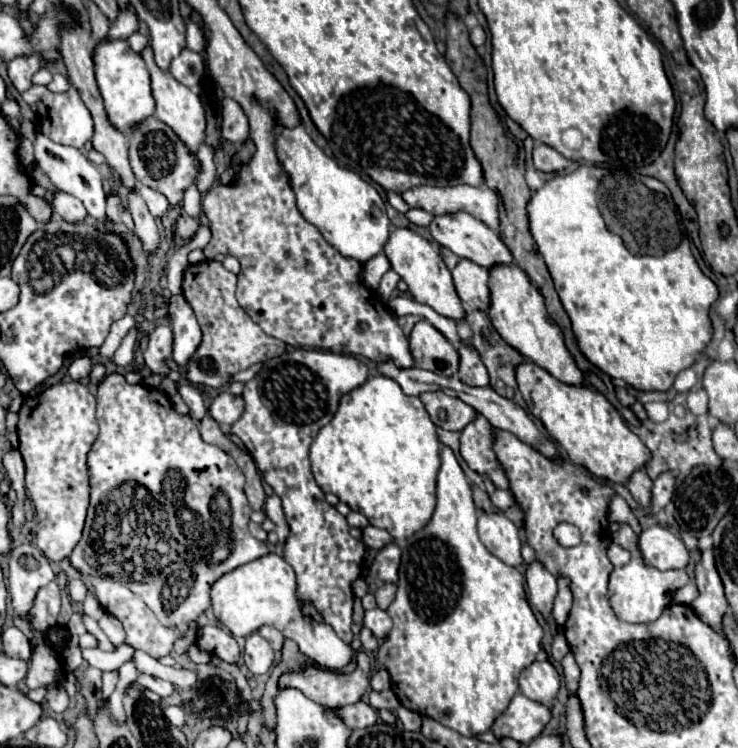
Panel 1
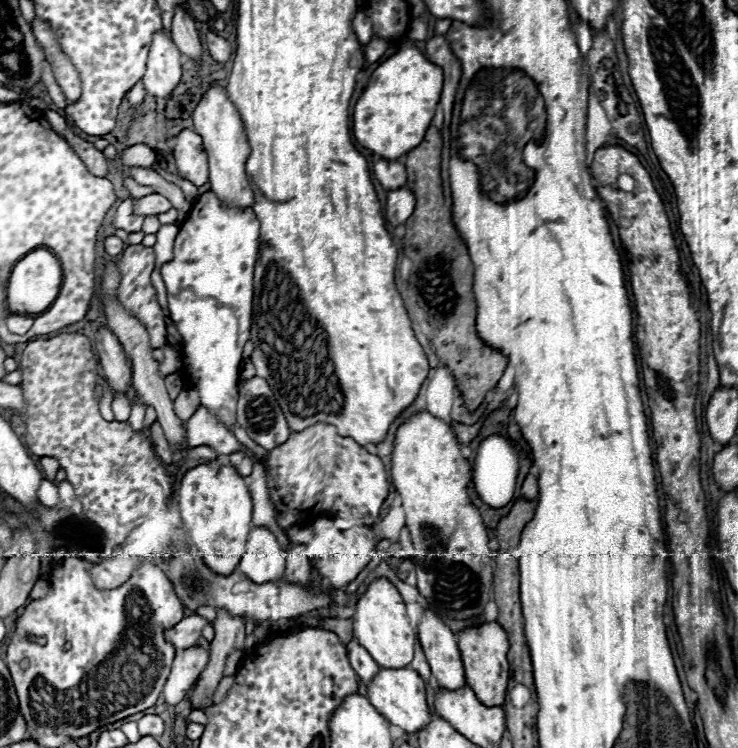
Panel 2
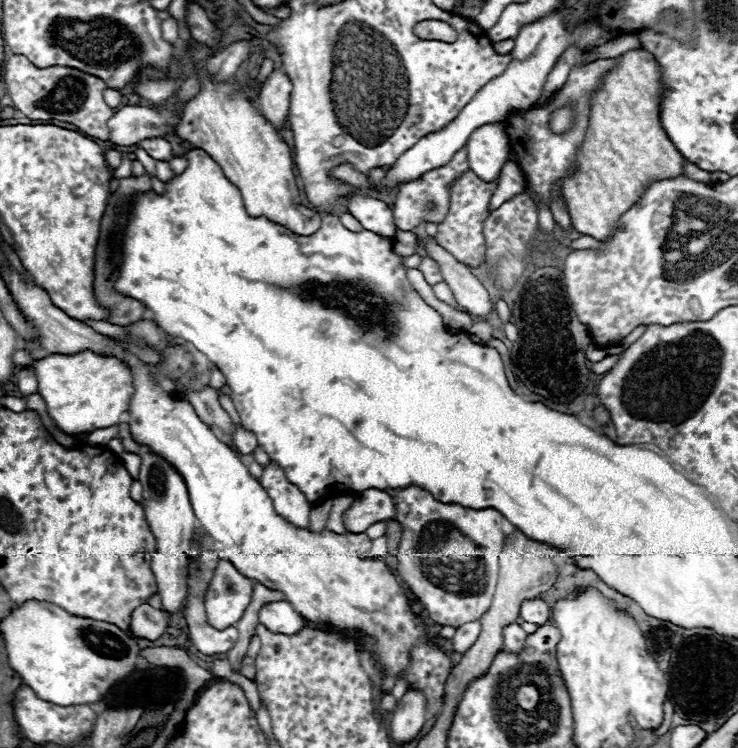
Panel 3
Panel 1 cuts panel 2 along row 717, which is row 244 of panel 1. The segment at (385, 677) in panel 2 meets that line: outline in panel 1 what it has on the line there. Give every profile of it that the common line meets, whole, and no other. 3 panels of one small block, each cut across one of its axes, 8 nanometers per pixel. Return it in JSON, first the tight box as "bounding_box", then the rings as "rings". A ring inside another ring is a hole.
{"bounding_box":[384,228,466,320],"rings":[[[392,228],[388,242],[384,244],[384,254],[388,256],[392,270],[396,270],[400,274],[400,278],[408,284],[408,292],[412,294],[412,298],[416,302],[432,306],[438,314],[442,314],[446,318],[452,318],[452,320],[464,318],[466,312],[464,312],[460,298],[454,290],[450,270],[446,268],[440,254],[436,252],[436,248],[428,240],[424,240],[420,234],[416,234],[410,228]]]}

